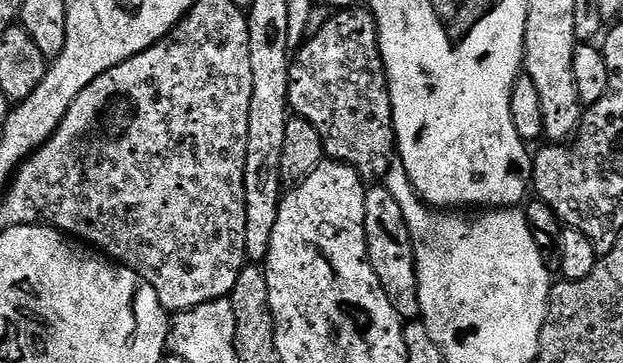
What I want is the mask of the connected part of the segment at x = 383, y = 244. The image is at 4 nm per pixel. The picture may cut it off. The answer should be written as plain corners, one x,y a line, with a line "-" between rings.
386,186
368,187
365,198
365,238
367,239
367,257
381,282
381,290
393,302
393,310
404,322
420,319
421,298
417,282
417,266
413,254
413,242
409,238
409,226
405,226
405,214
401,214
401,206
393,194
389,194

